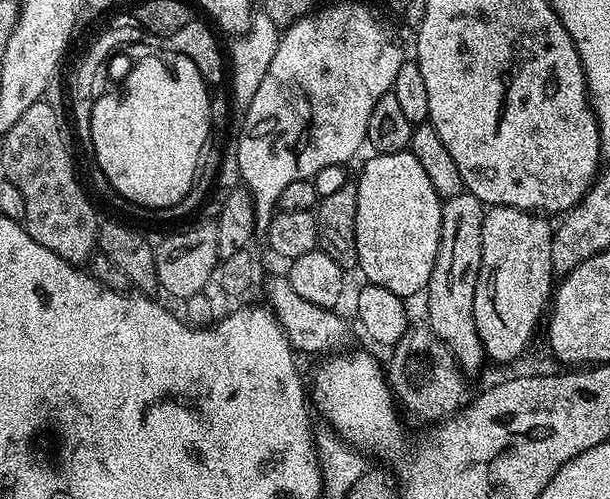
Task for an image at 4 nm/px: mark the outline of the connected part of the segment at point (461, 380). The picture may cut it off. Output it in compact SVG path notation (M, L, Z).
M427 332L420 338L413 338L408 336L395 343L390 351L391 363L385 366L385 377L396 403L404 411L407 409L413 417L435 424L458 414L467 405L468 379L460 370L459 361L442 340Z

